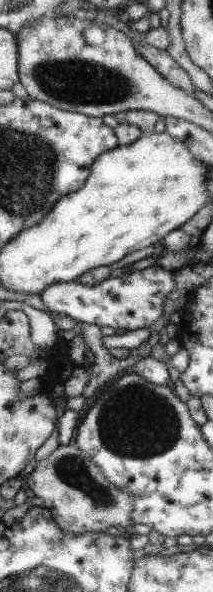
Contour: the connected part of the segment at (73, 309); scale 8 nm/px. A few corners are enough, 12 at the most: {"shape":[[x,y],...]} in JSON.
{"shape":[[151,266],[41,290],[49,312],[115,332],[149,328],[175,288]]}

